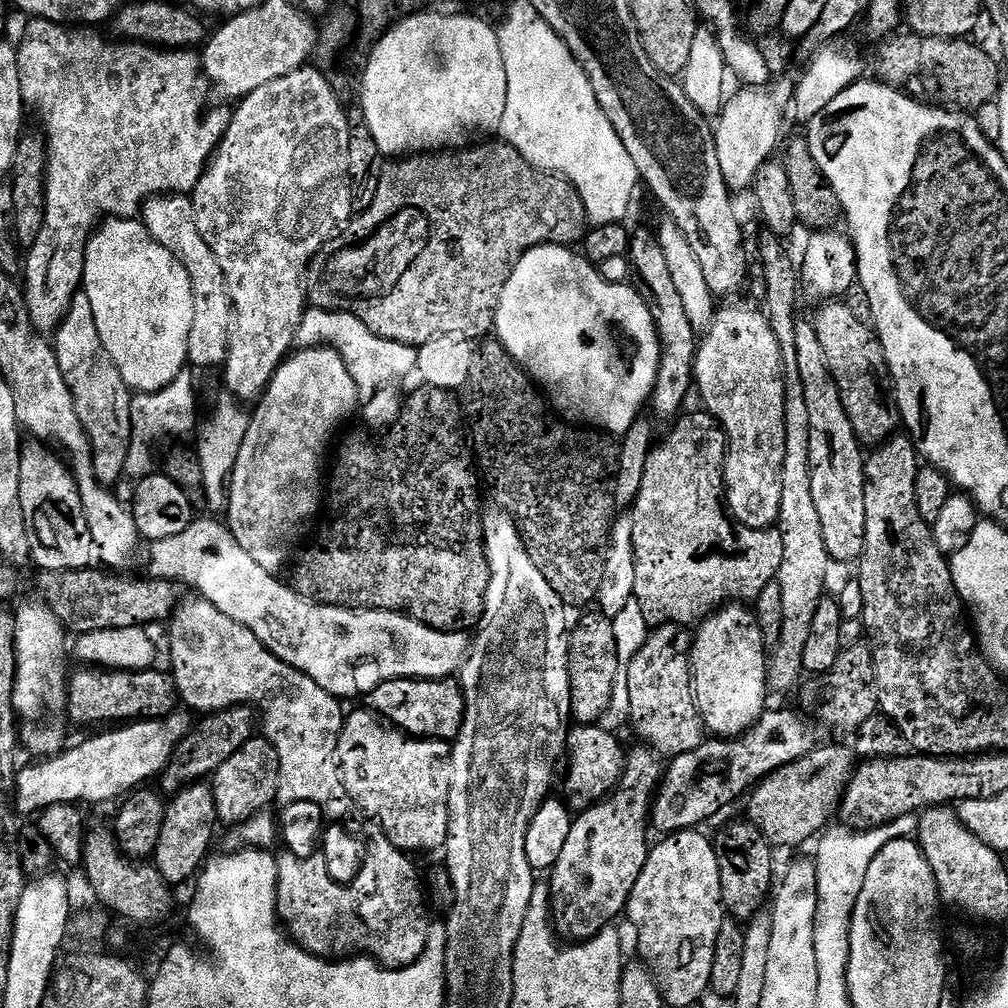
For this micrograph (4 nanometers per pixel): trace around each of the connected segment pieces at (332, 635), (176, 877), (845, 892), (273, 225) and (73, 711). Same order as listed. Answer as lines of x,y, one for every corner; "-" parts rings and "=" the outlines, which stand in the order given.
197,517
181,534
153,541
150,547
149,575
153,579
171,580
176,584
183,580
197,595
212,602
230,618
232,612
236,612
236,604
240,604
240,608
244,608
244,620
238,621
239,624
252,631
278,659
308,675
334,697
366,698
387,680
447,680
463,669
470,655
469,633
467,636
461,630
440,632
402,612
385,612
383,608
339,608
318,604
297,594
289,585
288,589
279,584
271,576
269,567
250,555
221,519
=
207,783
194,784
176,793
164,813
162,834
158,838
154,857
156,869
169,885
176,886
188,879
191,881
203,869
210,856
208,847
212,844
212,827
217,827
217,824
216,799
=
908,818
893,820
890,824
877,826
865,832
841,825
829,827
817,839
818,848
814,854
820,899
814,930
814,950
818,962
820,986
824,990
834,987
839,980
841,983
847,977
852,915
854,906
858,902
858,894
862,894
862,882
866,882
866,870
870,870
870,862
878,858
878,850
882,850
882,846
886,846
892,840
907,837
911,833
908,831
911,828
913,831
914,828
913,821
=
305,66
286,74
282,78
274,78
274,82
266,82
266,86
258,86
250,95
243,97
235,105
232,112
232,121
229,122
224,137
210,161
210,167
200,175
200,181
196,183
196,188
191,192
192,205
196,211
196,225
206,238
206,246
214,250
214,258
218,258
218,266
222,268
222,274
226,280
226,290
232,303
232,326
228,334
228,357
223,365
224,380
228,383
227,390
237,401
255,401
266,389
275,374
276,369
283,363
285,357
293,351
296,343
296,331
302,322
306,309
306,293
303,290
302,269
304,262
309,256
316,256
333,239
332,231
339,224
344,224
352,216
352,188
350,183
350,171
348,163
349,139
347,130
347,114
345,105
340,105
340,100
336,97
336,92
332,89
332,84
319,72
319,67
=
84,666
81,668
84,668
81,672
76,672
73,676
71,673
70,679
66,684
66,712
68,708
68,716
76,724
104,724
100,726
112,726
117,722
135,722
138,720
158,720
161,718
167,718
177,711
176,706
178,707
178,699
175,682
167,671
156,672
157,669
155,667
145,668
143,670
97,670
92,666

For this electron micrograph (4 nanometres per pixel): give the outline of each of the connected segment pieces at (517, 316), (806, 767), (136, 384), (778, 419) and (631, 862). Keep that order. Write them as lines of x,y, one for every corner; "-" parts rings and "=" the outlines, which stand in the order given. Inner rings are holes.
539,244
532,248
514,266
506,286
502,290
502,298
496,307
494,321
494,336
500,339
499,347
507,352
509,357
519,367
523,368
533,381
542,389
547,403
559,413
565,421
576,426
591,426
605,433
615,433
616,420
631,422
641,415
640,407
649,403
652,389
656,387
656,375
660,369
660,337
656,324
653,321
648,305
643,295
635,287
628,288
627,283
611,284
601,278
599,271
592,264
586,262
585,257
579,251
563,244
=
836,744
829,748
817,746
793,764
771,772
752,789
747,797
747,819
777,849
796,848
811,836
811,840
819,837
833,823
832,815
841,811
844,791
857,767
858,760
852,757
850,749
=
108,218
103,221
88,237
88,245
84,247
84,278
82,281
83,295
90,298
90,306
94,310
94,318
98,326
98,334
102,338
104,348
110,354
110,358
116,364
116,369
122,374
129,389
137,393
149,393
162,390
169,386
170,382
177,378
188,364
188,338
192,329
194,318
194,301
192,298
192,280
186,274
186,270
177,260
174,254
166,246
162,246
148,233
146,225
136,218
=
719,307
693,359
696,392
727,438
725,505
743,527
771,529
778,521
786,454
785,382
779,342
763,311
=
644,746
639,747
627,753
618,786
604,799
597,800
592,807
584,809
573,819
570,838
566,838
566,847
550,870
550,915
553,929
561,941
593,940
600,931
616,922
612,920
618,919
619,916
621,919
634,890
634,882
638,882
638,874
642,874
642,866
650,851
650,813
662,779
662,764
655,752

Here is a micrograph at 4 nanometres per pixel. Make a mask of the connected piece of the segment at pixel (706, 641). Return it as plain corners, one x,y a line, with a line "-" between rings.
725,606
713,612
695,629
692,641
692,675
696,707
704,718
705,729
720,738
741,736
756,725
766,711
764,699
770,696
766,643
756,621
755,611
748,609
747,612
744,608
747,607

